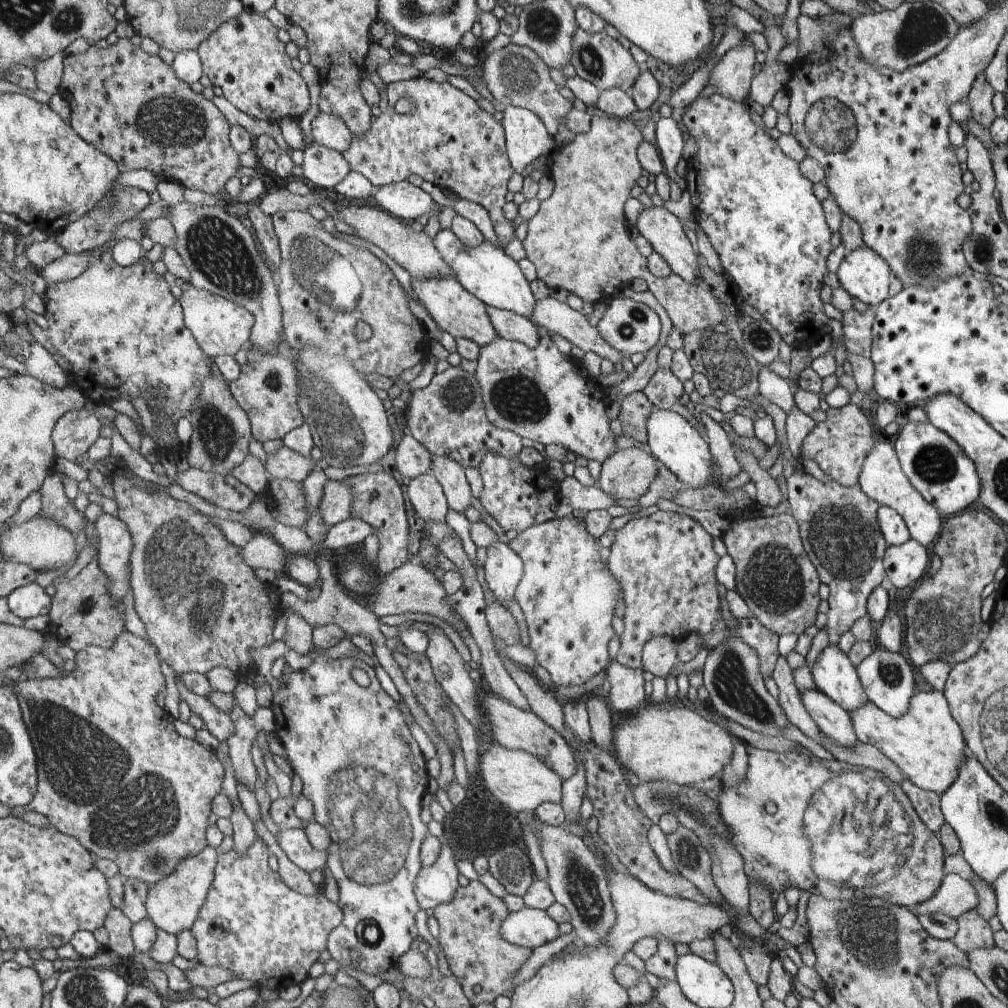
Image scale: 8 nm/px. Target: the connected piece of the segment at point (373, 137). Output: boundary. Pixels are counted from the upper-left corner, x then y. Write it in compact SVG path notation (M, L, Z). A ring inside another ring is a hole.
M413 77L408 80L398 80L385 85L389 107L379 117L373 117L369 132L363 137L354 135L349 150L343 152L352 171L363 174L373 184L374 188L406 181L410 174L422 176L424 181L430 181L440 189L446 188L460 196L481 204L488 211L497 236L497 244L506 248L514 238L514 226L508 222L504 214L506 202L506 184L508 178L515 172L512 162L508 162L506 142L504 142L504 127L496 122L494 117L480 110L480 106L463 91L457 89L448 81L438 83L426 77ZM408 96L414 104L411 112L401 114L393 110L396 101Z

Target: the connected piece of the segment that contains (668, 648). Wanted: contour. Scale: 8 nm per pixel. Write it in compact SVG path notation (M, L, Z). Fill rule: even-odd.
M671 636L651 638L642 649L642 669L652 672L654 676L666 678L676 662L677 646L678 641Z

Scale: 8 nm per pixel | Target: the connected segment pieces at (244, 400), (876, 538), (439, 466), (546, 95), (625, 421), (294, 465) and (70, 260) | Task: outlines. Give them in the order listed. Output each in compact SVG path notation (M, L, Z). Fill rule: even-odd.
M253 347L249 348L248 361L241 366L240 376L228 384L235 401L248 415L251 436L262 443L283 439L291 430L300 428L305 419L297 407L297 382L300 381L300 372L294 360L291 362L279 352L282 352L281 348L274 353L263 353Z
M795 471L786 481L786 490L788 490L787 500L790 503L789 512L798 521L804 550L818 571L821 582L828 584L830 588L828 599L830 609L827 612L828 621L824 628L828 632L830 645L836 645L839 636L851 630L852 625L867 614L867 600L870 593L887 583L883 556L888 546L877 519L880 505L866 496L859 484L845 487L834 480L824 484L812 475L802 476Z
M435 456L430 472L440 481L448 497L449 508L462 513L472 502L472 492L466 482L463 466L448 456Z
M509 43L507 46L487 56L482 79L492 96L504 104L533 110L554 136L558 132L560 120L572 108L572 102L558 92L556 82L550 76L545 60L534 49Z
M636 391L620 400L619 417L622 423L622 435L632 437L642 443L647 442L646 421L654 406L643 391Z
M282 445L275 453L267 454L265 469L276 478L302 482L319 463L322 462L316 462Z
M65 253L62 258L52 261L39 273L48 284L65 283L78 278L89 267L89 260L90 258L84 256L84 253L79 255Z

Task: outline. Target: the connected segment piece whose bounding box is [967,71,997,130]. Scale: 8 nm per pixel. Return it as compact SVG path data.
M985 71L977 74L975 82L967 96L972 109L972 117L976 122L986 126L990 130L993 120L997 117L992 107L992 87L985 78Z

